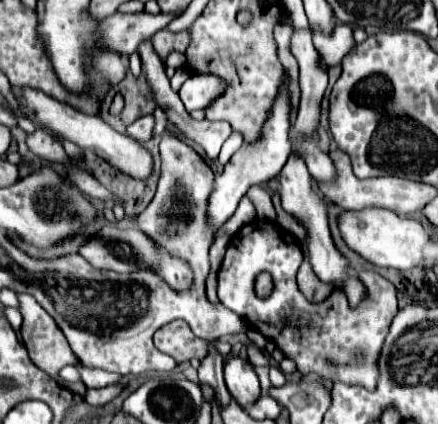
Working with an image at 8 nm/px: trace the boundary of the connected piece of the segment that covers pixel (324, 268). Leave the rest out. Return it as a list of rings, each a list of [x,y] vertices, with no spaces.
[[[289,158],[289,162],[283,166],[281,170],[281,188],[279,188],[279,194],[281,194],[281,204],[283,204],[283,210],[287,210],[289,214],[293,214],[305,228],[307,228],[307,254],[309,254],[309,260],[311,260],[311,266],[315,270],[315,274],[323,280],[323,282],[333,282],[333,284],[345,284],[345,292],[347,292],[347,298],[351,302],[351,306],[357,306],[363,298],[363,284],[357,280],[355,272],[347,266],[347,260],[339,254],[339,250],[335,248],[333,240],[331,240],[331,234],[329,234],[329,224],[327,224],[327,210],[325,210],[325,200],[315,192],[313,188],[313,178],[311,174],[307,172],[307,166],[303,160],[299,158]]]

